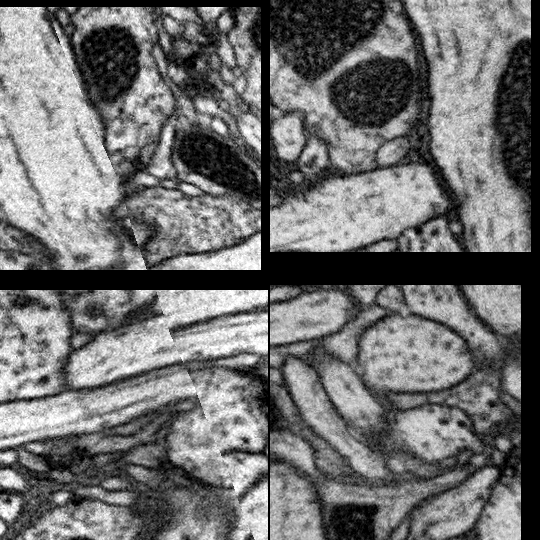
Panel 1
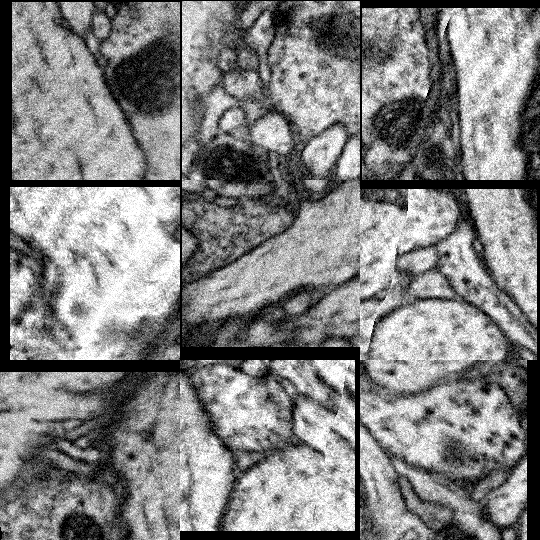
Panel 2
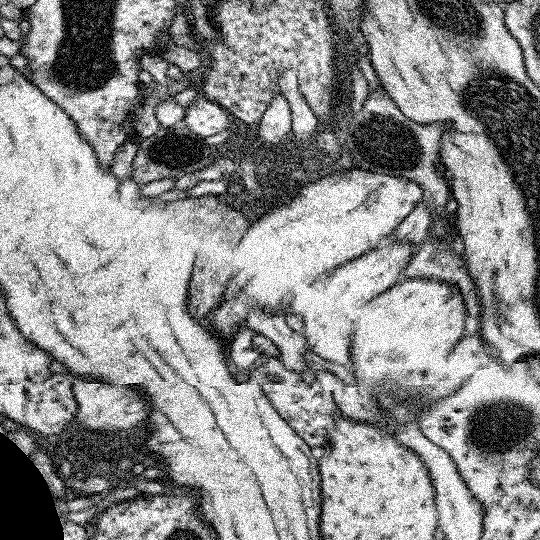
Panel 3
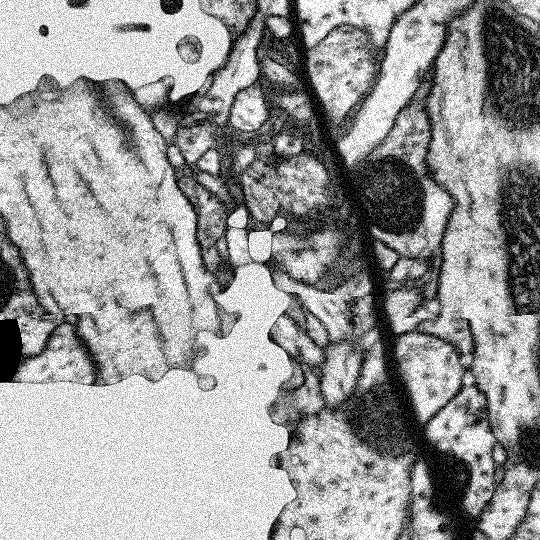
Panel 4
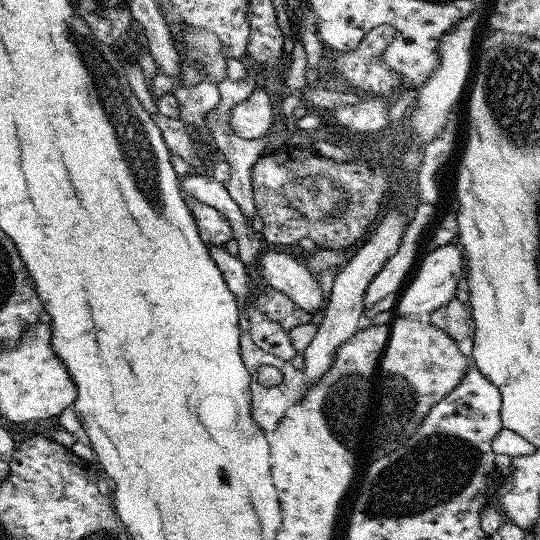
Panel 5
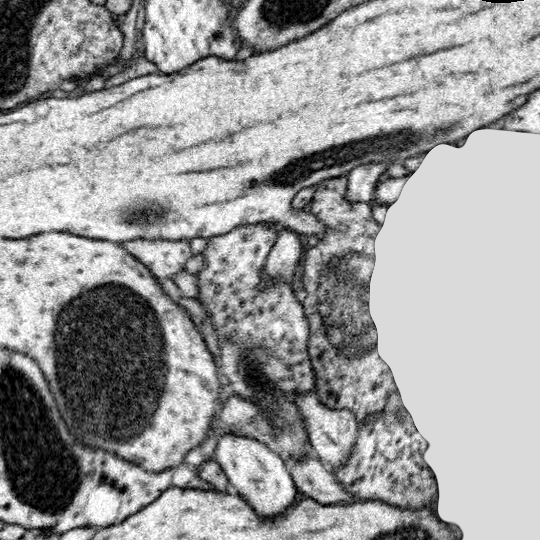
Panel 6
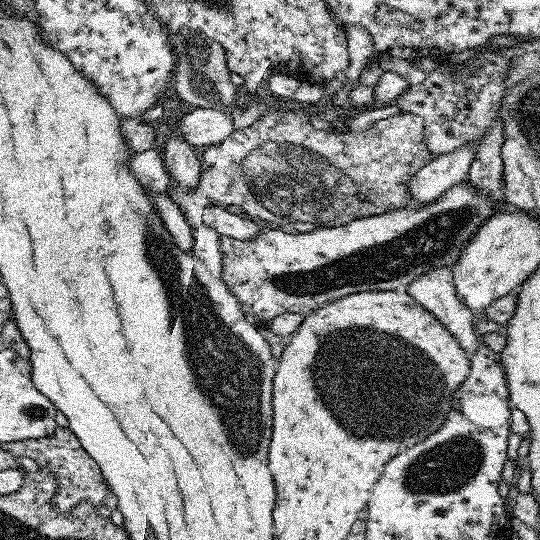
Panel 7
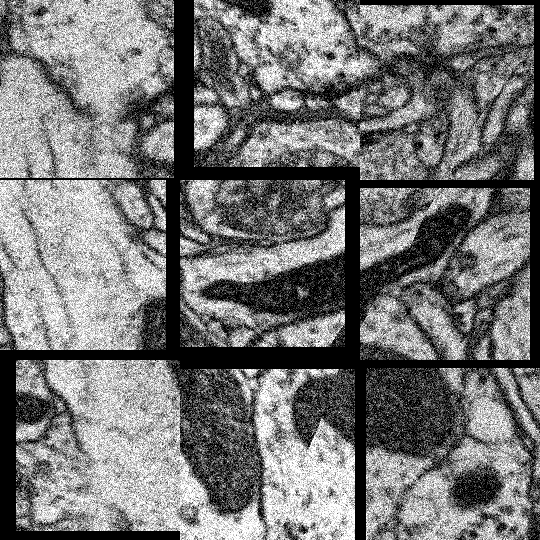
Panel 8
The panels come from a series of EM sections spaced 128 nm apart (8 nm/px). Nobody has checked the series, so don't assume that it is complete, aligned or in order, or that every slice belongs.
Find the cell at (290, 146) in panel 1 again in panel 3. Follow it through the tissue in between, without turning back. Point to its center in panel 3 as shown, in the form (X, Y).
(277, 120)

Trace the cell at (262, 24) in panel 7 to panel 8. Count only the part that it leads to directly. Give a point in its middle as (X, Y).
(290, 32)

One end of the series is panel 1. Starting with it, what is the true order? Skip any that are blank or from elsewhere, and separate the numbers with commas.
1, 2, 3, 4, 5, 6, 7, 8

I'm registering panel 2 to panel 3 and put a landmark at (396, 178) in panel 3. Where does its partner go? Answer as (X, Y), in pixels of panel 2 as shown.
(429, 197)

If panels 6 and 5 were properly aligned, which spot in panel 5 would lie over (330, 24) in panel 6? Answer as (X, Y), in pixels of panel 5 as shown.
(5, 231)

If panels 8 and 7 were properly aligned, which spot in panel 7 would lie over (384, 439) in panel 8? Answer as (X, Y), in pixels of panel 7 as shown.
(369, 420)

